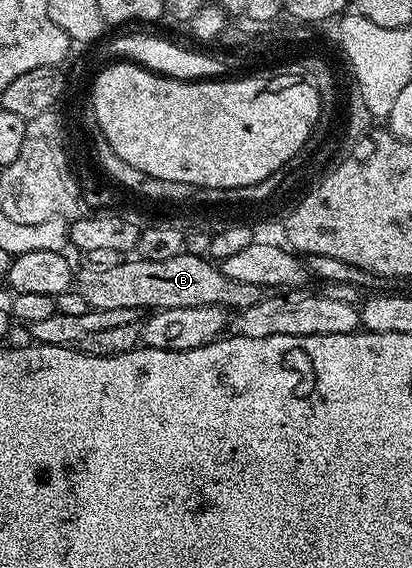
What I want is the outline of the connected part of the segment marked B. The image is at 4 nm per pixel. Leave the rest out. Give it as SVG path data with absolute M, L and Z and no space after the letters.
M182 253L169 260L145 260L136 257L135 262L119 260L116 266L104 270L82 270L77 274L77 289L92 308L129 308L136 312L154 312L169 308L197 308L198 306L221 306L238 312L265 300L269 296L266 286L241 284L241 280L229 280L214 261L206 257Z

